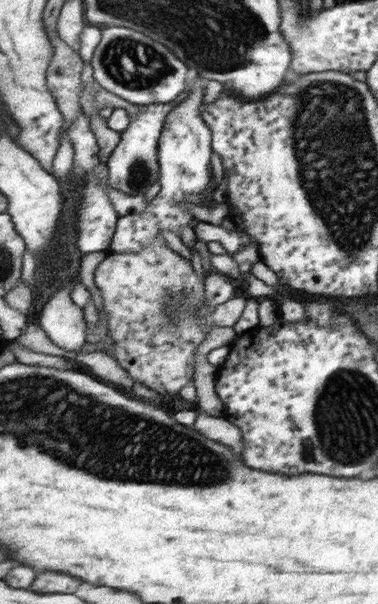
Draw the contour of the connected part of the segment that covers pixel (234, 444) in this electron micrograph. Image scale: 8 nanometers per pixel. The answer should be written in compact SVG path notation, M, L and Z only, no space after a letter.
M199 412L195 429L199 430L209 440L216 440L225 446L229 446L234 450L234 454L243 455L243 434L237 425L227 420L225 416L217 418L216 416L209 416L206 412Z

